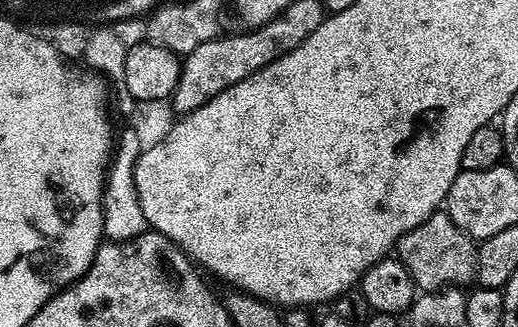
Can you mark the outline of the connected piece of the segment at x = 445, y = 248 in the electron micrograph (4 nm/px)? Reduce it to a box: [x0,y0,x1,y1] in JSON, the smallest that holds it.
[394,211,477,291]

